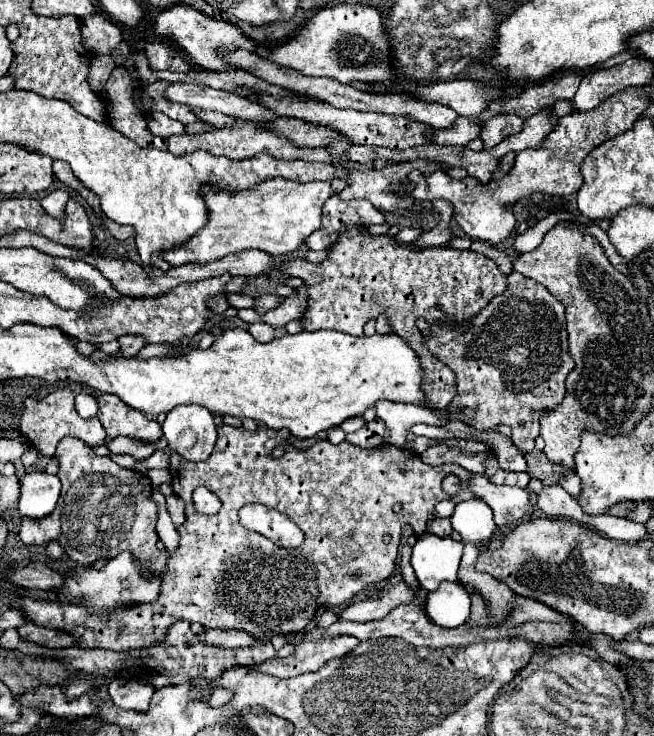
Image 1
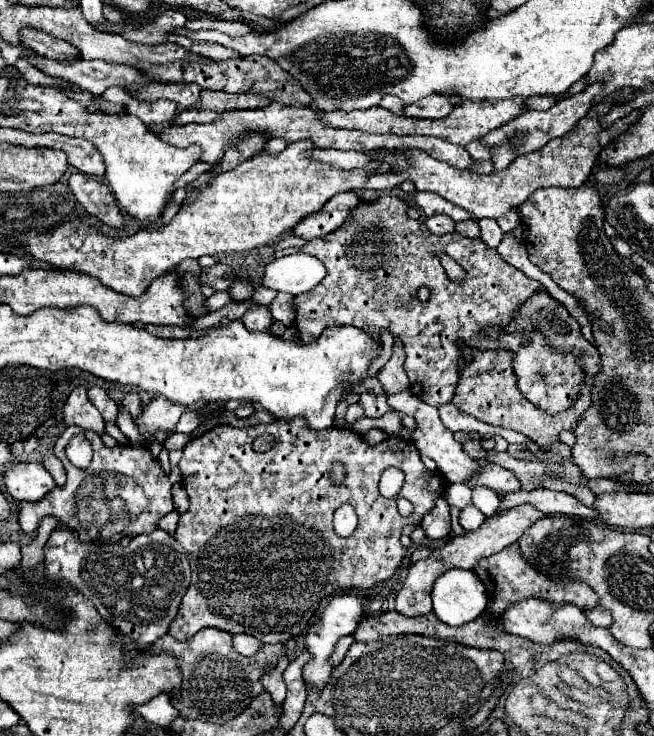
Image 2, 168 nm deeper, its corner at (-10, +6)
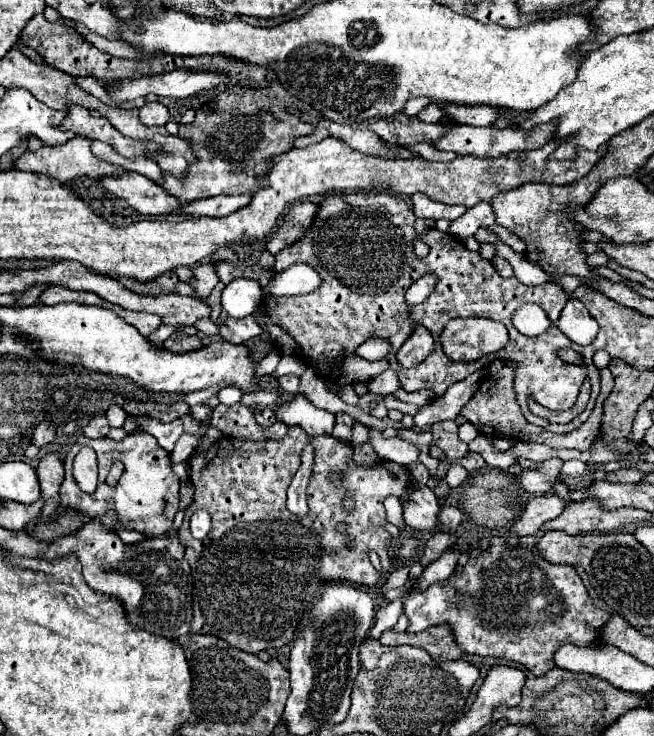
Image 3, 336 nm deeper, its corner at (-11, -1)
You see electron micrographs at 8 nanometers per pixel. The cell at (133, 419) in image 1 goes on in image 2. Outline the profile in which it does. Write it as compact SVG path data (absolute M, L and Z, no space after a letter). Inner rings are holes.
M128 392L128 394L124 396L124 400L120 402L120 406L126 408L134 420L136 420L136 418L142 414L142 410L144 410L144 404L142 404L142 400L140 400L140 396L138 396L136 392Z

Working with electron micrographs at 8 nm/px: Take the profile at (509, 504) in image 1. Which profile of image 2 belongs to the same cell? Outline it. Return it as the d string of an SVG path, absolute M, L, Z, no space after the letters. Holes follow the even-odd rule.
M404 390L400 394L394 394L394 396L388 396L388 404L408 416L412 416L416 420L416 430L412 434L412 440L416 444L416 448L420 450L422 456L428 456L432 458L436 464L438 464L438 470L448 478L448 482L458 482L458 484L468 484L470 480L474 480L478 474L480 474L480 462L476 458L470 458L462 446L452 438L452 432L442 424L440 416L438 416L438 410L428 406L428 404L422 404L422 400L418 400L410 390Z

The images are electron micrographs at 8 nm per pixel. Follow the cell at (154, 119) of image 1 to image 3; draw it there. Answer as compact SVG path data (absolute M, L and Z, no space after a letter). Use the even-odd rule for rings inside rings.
M145 103L141 107L141 113L139 113L139 119L143 125L147 127L153 127L153 125L165 125L169 121L169 111L165 105L161 103Z

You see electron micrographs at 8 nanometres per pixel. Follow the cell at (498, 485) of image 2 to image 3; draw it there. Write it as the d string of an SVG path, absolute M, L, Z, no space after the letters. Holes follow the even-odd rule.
M451 463L449 469L447 469L445 479L449 481L449 487L455 489L455 487L459 487L459 485L467 479L467 471L465 471L465 467L459 465L459 463Z

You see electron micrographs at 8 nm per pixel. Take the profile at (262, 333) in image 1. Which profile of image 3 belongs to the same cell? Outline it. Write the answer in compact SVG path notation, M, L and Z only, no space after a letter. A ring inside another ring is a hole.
M249 315L249 317L243 317L243 319L233 319L233 317L227 317L221 327L219 327L219 335L225 339L225 341L231 341L231 343L245 343L247 339L251 337L257 337L263 329L257 325L255 317Z

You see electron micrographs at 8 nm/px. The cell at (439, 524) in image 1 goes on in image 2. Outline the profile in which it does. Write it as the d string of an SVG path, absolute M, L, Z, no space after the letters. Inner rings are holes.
M444 498L436 500L436 506L422 518L422 530L430 540L440 540L446 538L452 530L450 526L450 506Z

